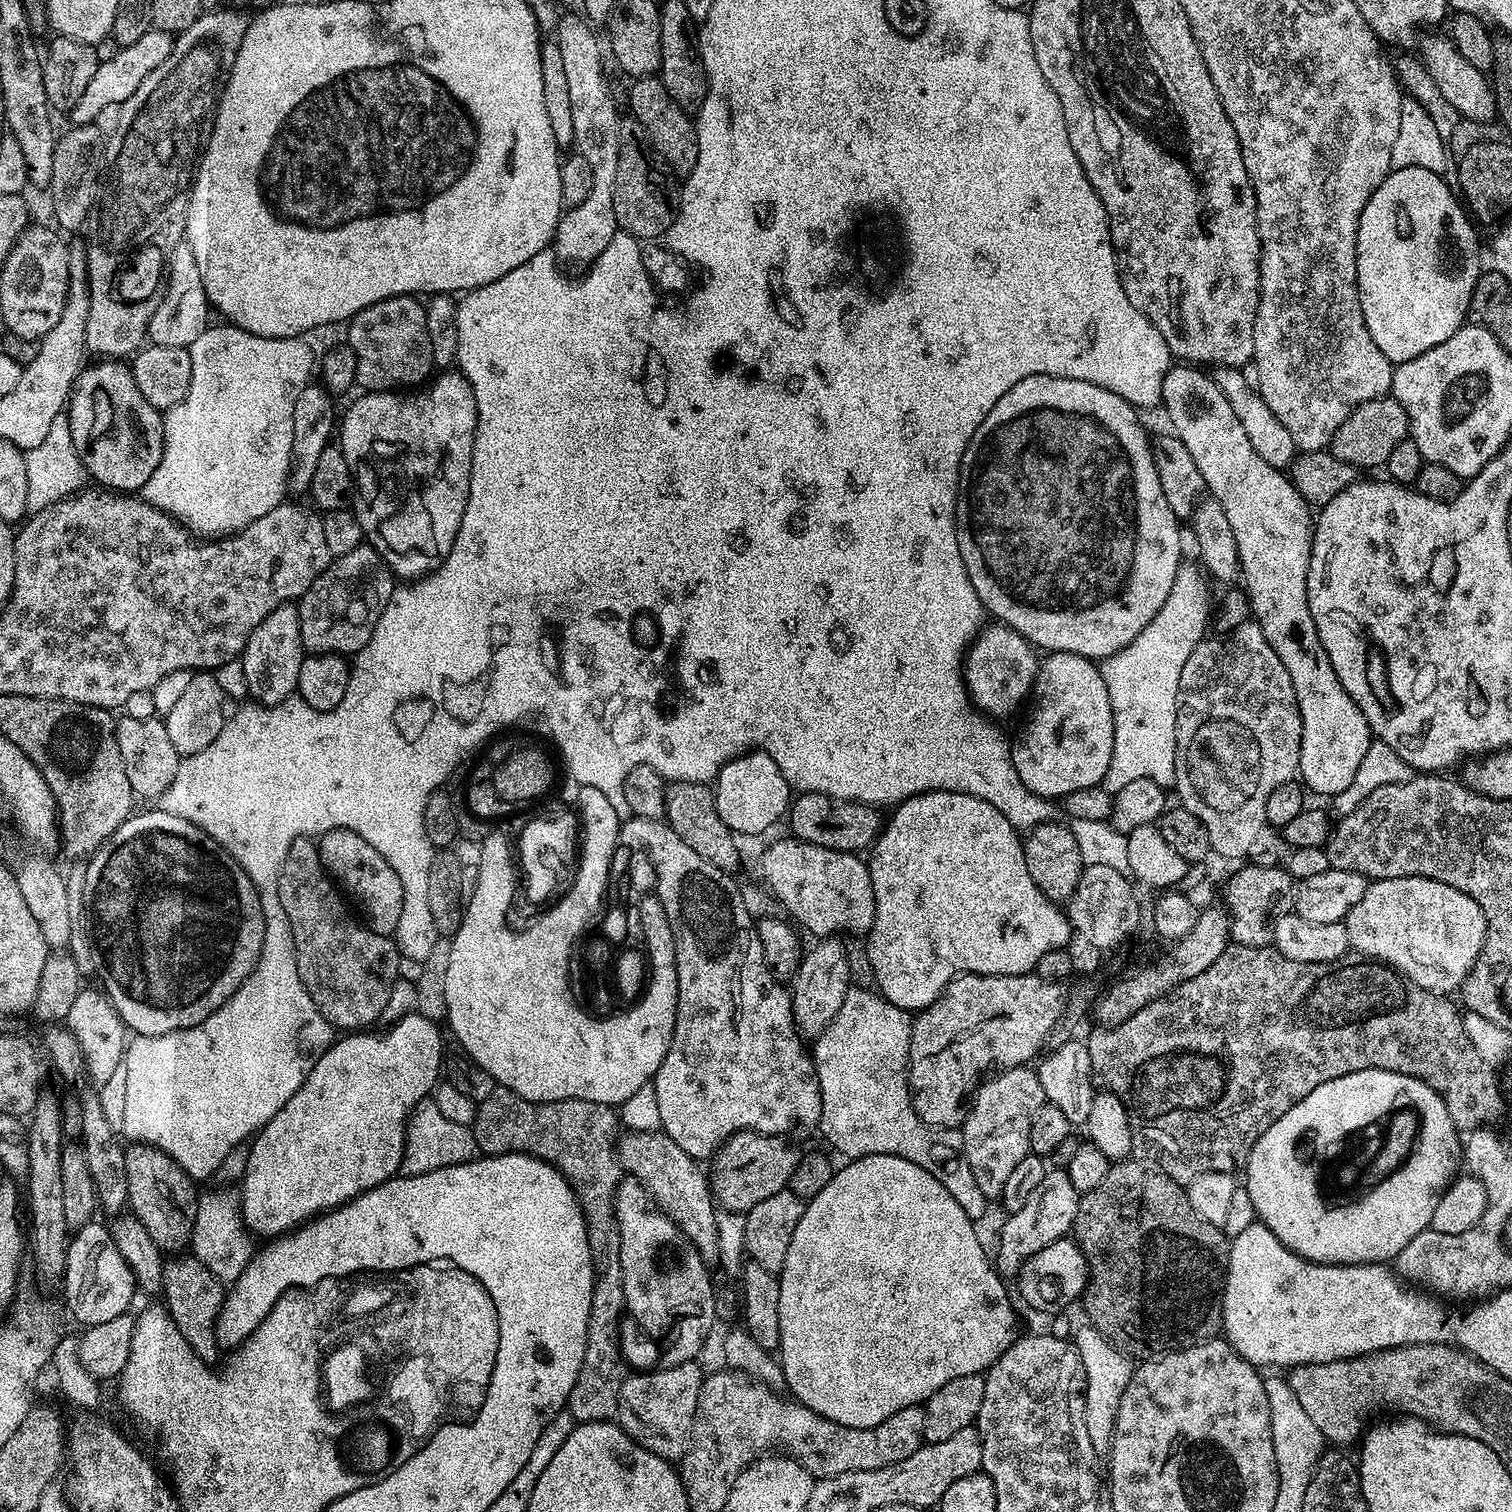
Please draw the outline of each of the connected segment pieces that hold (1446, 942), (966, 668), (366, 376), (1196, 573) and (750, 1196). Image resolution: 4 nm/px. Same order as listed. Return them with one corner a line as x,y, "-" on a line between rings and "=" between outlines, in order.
1425,876
1371,881
1366,894
1362,894
1362,902
1351,908
1342,922
1346,926
1353,953
1361,952
1364,955
1361,957
1383,962
1418,986
1441,994
1452,994
1455,988
1457,991
1463,985
1480,957
1486,938
1486,918
1482,914
1482,906
1478,906
1478,902
1470,898
1470,894
1462,894
1462,890
1446,886
1446,882
1438,882
=
989,623
968,645
964,657
962,671
968,699
985,717
1008,716
1023,700
1025,703
1029,699
1037,667
1038,652
1029,640
1007,624
=
391,296
382,302
374,302
374,306
366,306
366,310
347,321
346,346
354,350
356,384
364,387
361,389
365,393
408,390
423,385
433,375
426,318
427,310
423,299
416,296
=
1181,563
1178,574
1174,574
1174,586
1170,588
1166,602
1162,603
1158,614
1150,618
1146,630
1142,630
1142,634
1138,634
1134,642
1130,642
1102,662
1104,681
1114,714
1114,754
1110,754
1110,767
1106,770
1102,785
1110,793
1115,794
1122,790
1122,786
1134,782
1137,778
1150,778
1161,782
1167,781
1167,776
1169,779
1169,769
1167,772
1156,764
1172,766
1176,763
1176,705
1180,703
1182,666
1186,666
1186,658
1194,654
1194,646
1198,646
1207,633
1204,631
1208,628
1208,611
1211,608
1213,611
1214,608
1214,596
1212,600
1208,593
1208,582
1210,583
1209,577
1195,563
=
736,1132
725,1140
724,1145
711,1157
710,1189
715,1203
725,1212
748,1213
758,1202
766,1202
770,1194
778,1194
788,1188
790,1178
794,1174
794,1166
798,1166
801,1153
795,1152
788,1145
789,1141
782,1136
768,1136
764,1132

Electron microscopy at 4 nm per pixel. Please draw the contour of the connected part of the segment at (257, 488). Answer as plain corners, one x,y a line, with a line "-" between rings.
227,322
213,323
188,348
190,354
190,390
186,390
186,398
181,404
175,404
163,413
164,417
164,453
162,462
158,462
158,470
150,474
144,483
142,499
147,504
153,504
164,512
170,513
175,520
179,520
189,532
200,538
223,538
235,534
240,529
251,524
253,520
262,518
262,514
270,514
280,504
285,503
288,492
288,475
292,469
292,419
294,418
294,402
298,402
298,394
314,376
314,360
312,364
312,348
307,339
300,336
274,338
273,336
259,336
250,334
246,330

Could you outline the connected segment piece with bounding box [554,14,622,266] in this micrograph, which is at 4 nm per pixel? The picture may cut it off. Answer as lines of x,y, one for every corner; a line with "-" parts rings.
561,15
558,25
554,29
554,39
558,50
562,50
562,63
566,70
566,79
570,81
570,111
574,117
574,148
586,162
590,162
590,170
594,174
594,182
590,185
590,194
586,199
577,204
571,205
561,215
556,227
556,239
554,251
557,261
561,265
584,264
591,265
606,246
610,246
612,239
616,237
617,227
614,218
614,178
618,170
618,150
620,149
620,125
621,117
616,117
616,100
608,89
608,80
604,77
604,56
600,53
600,40
596,32
583,15
568,16

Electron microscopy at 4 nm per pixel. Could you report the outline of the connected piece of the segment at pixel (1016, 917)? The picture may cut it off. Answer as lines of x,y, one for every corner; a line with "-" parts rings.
919,792
908,800
900,801
893,812
896,813
889,820
887,817
880,835
871,845
872,857
867,857
866,860
874,894
878,898
876,917
872,928
866,933
868,964
872,967
873,978
876,979
875,991
884,999
909,1014
915,1014
929,1008
955,976
963,976
965,972
973,972
979,976
1027,976
1035,969
1042,954
1071,945
1074,929
1068,921
1065,909
1059,903
1048,900
1044,891
1034,882
1034,878
1030,878
1030,870
1026,870
1021,833
997,808
990,806
990,802
961,792

